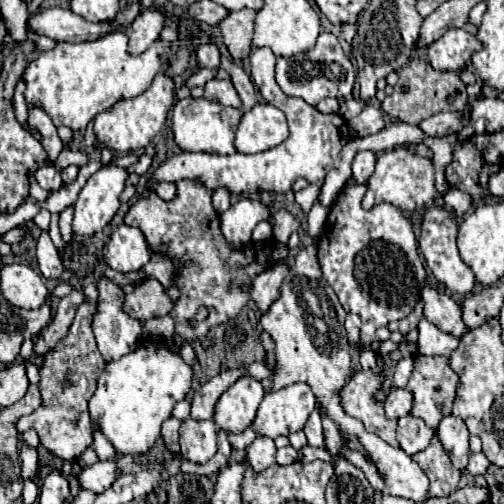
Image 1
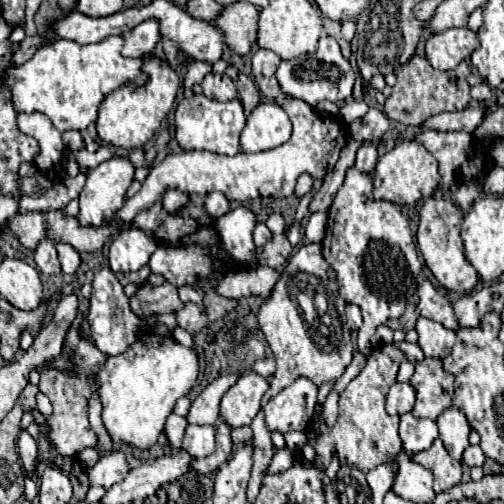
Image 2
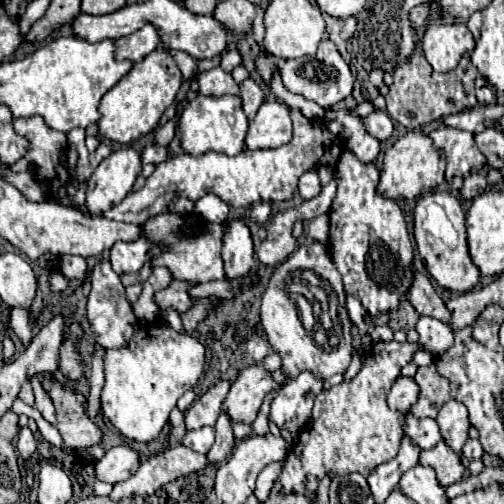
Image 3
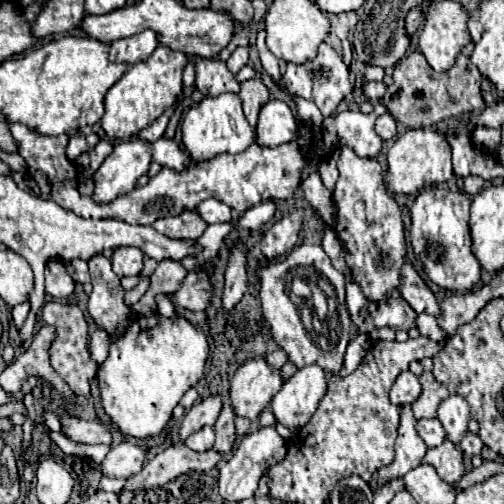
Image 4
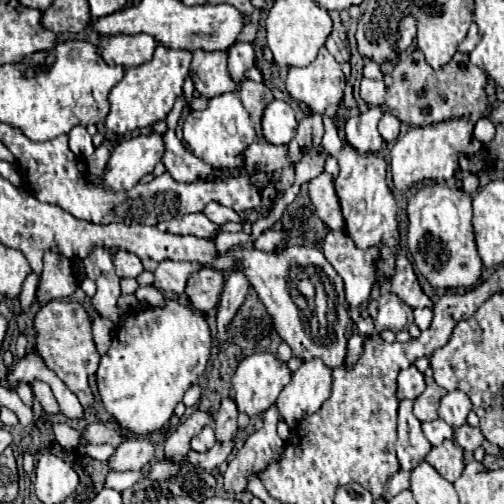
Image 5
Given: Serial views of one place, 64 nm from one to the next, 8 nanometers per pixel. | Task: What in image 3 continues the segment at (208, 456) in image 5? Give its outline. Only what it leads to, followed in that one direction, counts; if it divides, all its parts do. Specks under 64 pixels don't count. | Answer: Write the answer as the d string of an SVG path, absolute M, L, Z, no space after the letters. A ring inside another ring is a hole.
M176 444L174 448L168 448L144 460L128 480L112 488L108 498L114 502L120 502L132 496L148 496L148 494L154 494L164 484L204 468L206 468L206 456L200 456L198 452L192 452L190 448Z

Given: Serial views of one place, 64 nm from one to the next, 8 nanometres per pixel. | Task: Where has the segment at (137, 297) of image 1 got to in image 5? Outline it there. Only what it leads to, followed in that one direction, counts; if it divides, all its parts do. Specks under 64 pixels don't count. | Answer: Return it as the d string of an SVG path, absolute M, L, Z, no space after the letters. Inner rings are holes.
M202 268L188 276L186 290L182 296L190 302L194 310L208 312L218 306L222 286L224 286L224 278L216 270Z

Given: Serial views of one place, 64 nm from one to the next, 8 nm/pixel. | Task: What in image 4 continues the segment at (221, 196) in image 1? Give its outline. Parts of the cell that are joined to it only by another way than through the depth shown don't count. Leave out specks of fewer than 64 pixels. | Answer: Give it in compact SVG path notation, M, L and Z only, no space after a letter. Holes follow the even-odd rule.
M208 198L208 200L200 202L196 212L207 224L229 222L232 218L230 208L226 204L222 204L220 200L216 200L216 198Z

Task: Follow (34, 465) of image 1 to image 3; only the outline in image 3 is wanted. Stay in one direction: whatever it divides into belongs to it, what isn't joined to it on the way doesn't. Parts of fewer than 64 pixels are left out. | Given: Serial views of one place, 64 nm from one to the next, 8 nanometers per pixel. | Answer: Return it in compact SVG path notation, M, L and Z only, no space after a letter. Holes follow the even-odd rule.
M22 428L22 430L20 430L16 448L18 448L18 452L20 452L20 456L22 456L24 460L30 460L30 458L32 458L32 454L36 452L36 440L34 440L30 428Z

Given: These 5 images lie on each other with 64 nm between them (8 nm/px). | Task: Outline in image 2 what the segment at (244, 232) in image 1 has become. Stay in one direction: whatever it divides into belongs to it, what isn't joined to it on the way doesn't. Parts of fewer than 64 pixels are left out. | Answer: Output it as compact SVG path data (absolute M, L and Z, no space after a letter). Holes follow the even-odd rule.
M236 206L216 220L222 248L232 262L252 266L256 264L256 248L252 242L252 230L256 226L256 214L246 206Z

